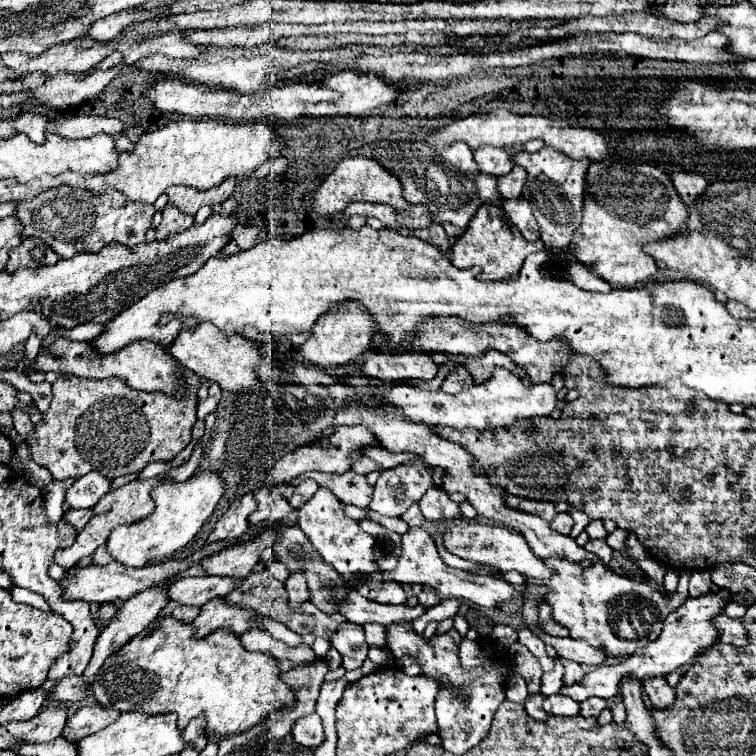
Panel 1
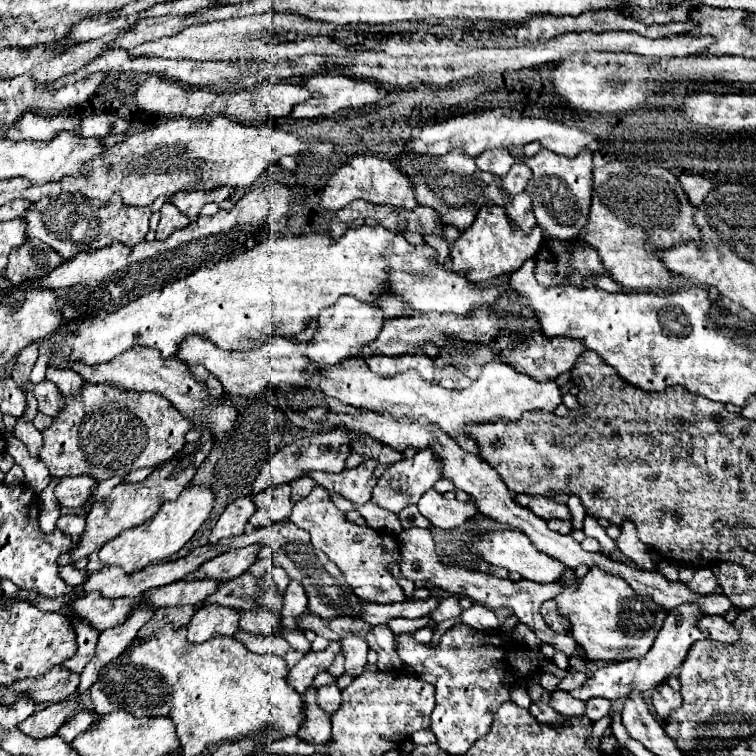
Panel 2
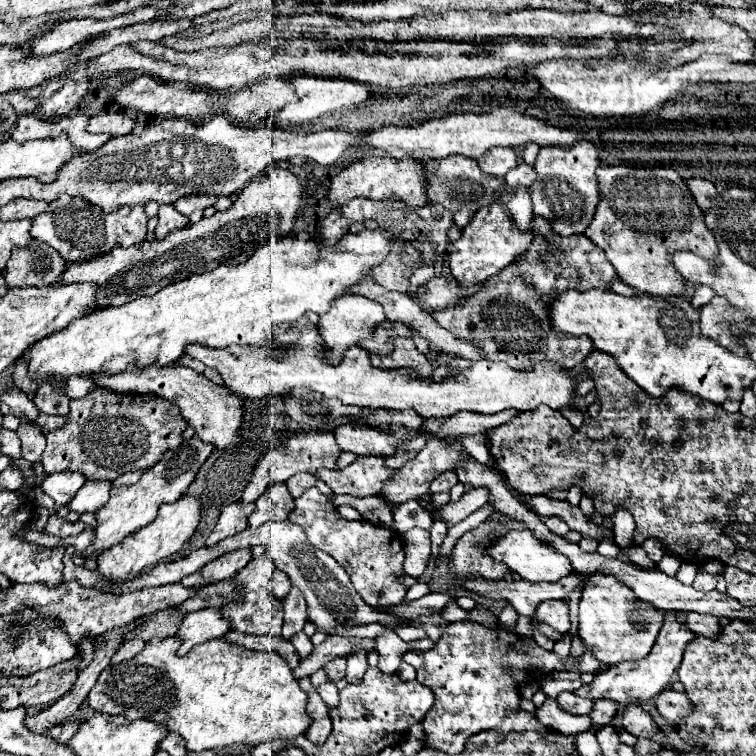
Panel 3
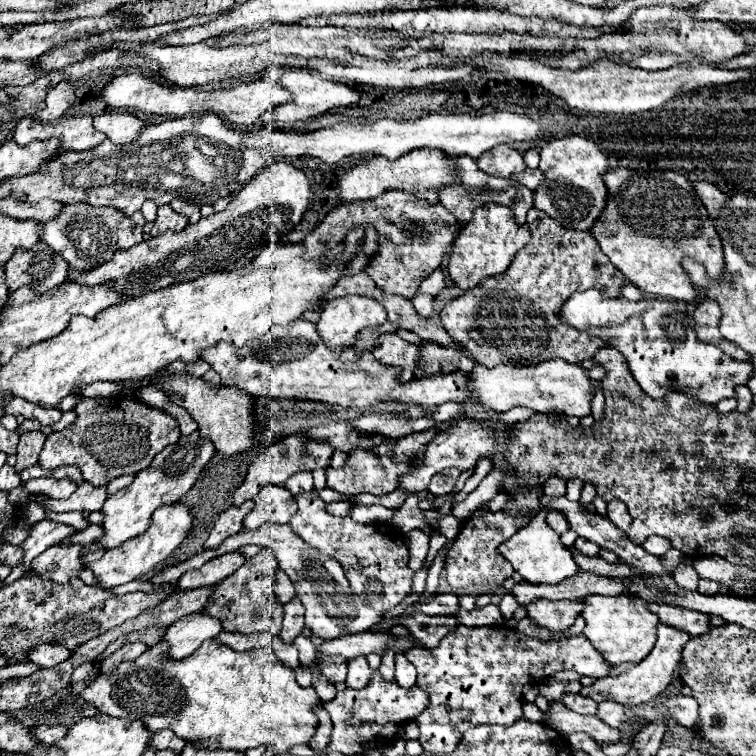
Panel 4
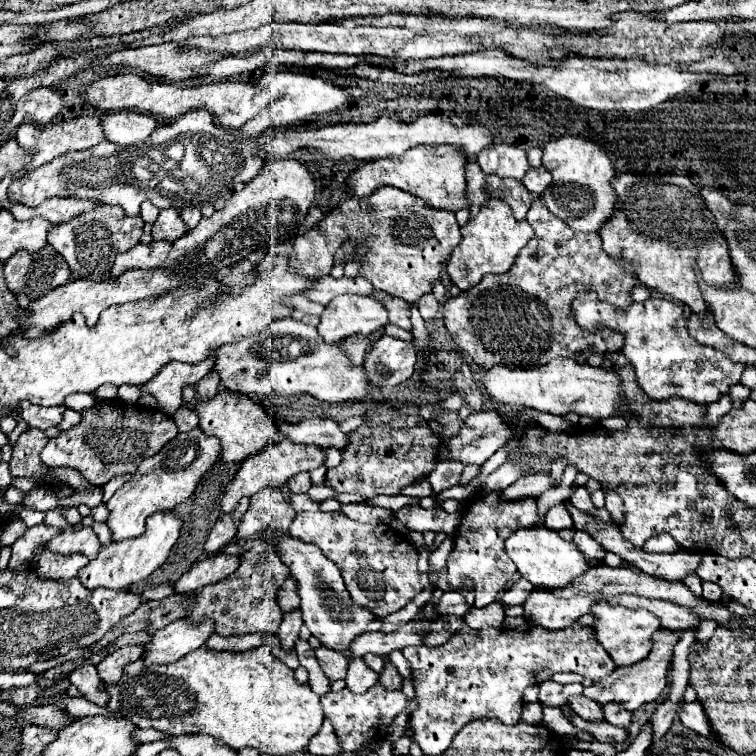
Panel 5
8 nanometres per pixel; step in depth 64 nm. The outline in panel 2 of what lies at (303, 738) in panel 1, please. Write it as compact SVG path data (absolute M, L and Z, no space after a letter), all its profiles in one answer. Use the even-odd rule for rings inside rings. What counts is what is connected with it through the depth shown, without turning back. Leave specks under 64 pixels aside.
M308 690L304 694L304 698L308 702L308 706L306 706L308 720L304 720L304 728L300 728L300 732L296 736L310 744L312 742L324 744L324 742L328 742L328 736L330 736L330 718L316 704L316 690Z

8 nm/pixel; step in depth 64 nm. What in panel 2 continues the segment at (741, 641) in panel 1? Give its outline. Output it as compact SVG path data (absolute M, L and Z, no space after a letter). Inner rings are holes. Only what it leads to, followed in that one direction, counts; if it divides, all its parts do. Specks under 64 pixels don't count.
M704 616L700 618L700 630L704 630L712 640L734 644L740 640L738 632L734 630L732 622L726 622L724 616Z

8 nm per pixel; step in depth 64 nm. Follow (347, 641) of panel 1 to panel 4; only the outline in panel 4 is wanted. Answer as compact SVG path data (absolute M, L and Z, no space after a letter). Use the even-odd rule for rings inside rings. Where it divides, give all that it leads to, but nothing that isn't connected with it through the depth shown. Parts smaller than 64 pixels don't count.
M356 656L356 658L348 660L346 686L348 688L354 688L354 690L360 690L360 688L364 688L368 684L370 674L372 674L372 668L368 666L366 658L364 656Z

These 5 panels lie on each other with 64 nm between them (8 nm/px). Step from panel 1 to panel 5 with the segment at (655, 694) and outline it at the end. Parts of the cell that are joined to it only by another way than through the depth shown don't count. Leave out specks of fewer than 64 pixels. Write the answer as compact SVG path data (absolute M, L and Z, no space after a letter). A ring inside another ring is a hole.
M682 702L682 706L678 708L678 718L686 728L698 732L700 736L716 738L716 736L712 736L710 728L708 728L708 718L706 718L700 702Z

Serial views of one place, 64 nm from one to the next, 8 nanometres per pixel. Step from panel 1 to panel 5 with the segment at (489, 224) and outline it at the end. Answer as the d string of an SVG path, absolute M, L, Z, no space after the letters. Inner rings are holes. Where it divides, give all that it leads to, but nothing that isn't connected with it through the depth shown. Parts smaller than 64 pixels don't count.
M486 200L486 204L480 208L480 212L470 218L462 226L462 240L460 244L452 250L450 260L446 264L450 280L460 288L468 290L476 286L486 274L504 274L512 268L514 258L518 252L528 244L528 240L534 236L534 230L522 220L518 222L502 200Z

